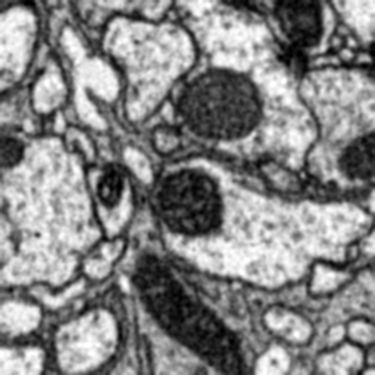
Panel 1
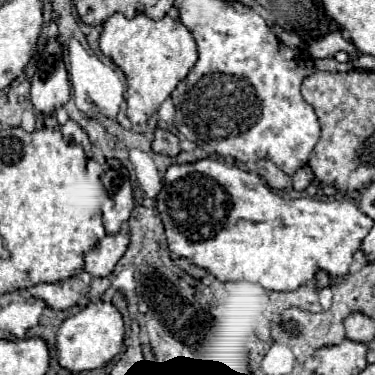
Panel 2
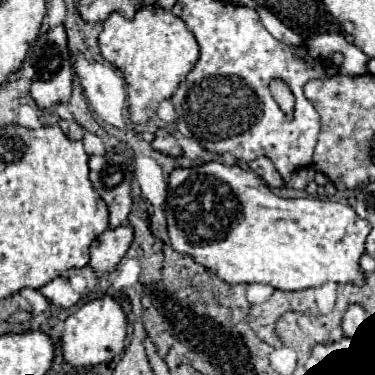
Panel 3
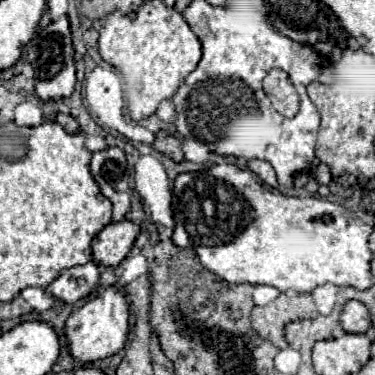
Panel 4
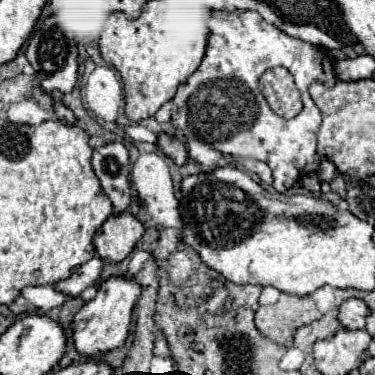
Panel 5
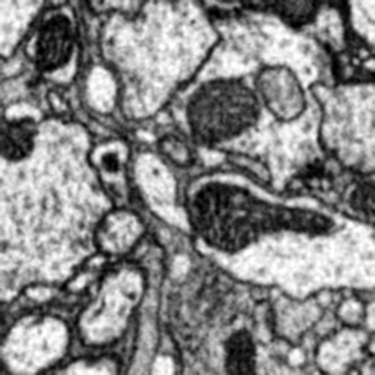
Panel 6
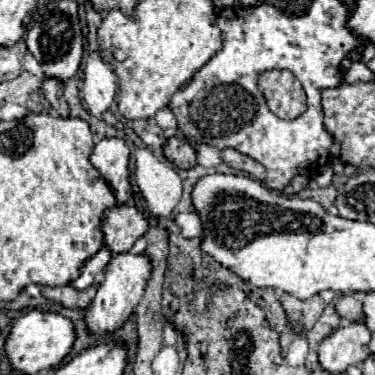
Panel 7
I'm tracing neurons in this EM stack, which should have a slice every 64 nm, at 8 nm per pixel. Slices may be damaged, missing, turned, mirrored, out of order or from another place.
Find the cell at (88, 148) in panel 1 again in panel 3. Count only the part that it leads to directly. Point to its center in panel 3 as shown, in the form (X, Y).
(75, 132)

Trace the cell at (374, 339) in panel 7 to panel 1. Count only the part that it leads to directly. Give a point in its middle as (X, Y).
(374, 356)

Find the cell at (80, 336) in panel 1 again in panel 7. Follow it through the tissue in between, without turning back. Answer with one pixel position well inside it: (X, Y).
(117, 298)

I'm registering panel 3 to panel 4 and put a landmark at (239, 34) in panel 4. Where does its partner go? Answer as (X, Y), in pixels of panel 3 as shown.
(239, 34)

